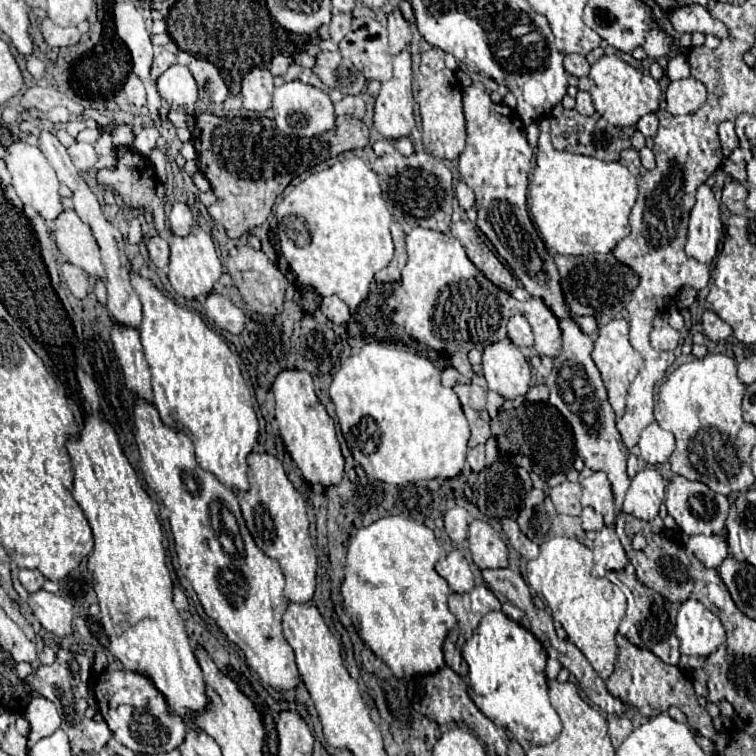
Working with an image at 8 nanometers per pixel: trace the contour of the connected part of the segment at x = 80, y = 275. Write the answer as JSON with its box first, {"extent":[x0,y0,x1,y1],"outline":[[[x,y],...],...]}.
{"extent":[61,262,89,298],"outline":[[[65,262],[61,266],[61,276],[67,284],[67,288],[73,292],[75,298],[85,298],[87,296],[87,288],[89,288],[89,282],[87,282],[87,276],[81,268]]]}

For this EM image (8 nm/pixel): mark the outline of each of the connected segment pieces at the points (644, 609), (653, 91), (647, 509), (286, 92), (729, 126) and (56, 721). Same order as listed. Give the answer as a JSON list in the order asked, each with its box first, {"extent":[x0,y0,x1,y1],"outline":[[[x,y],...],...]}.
[{"extent":[607,570,679,664],"outline":[[[619,570],[619,572],[609,572],[607,578],[617,584],[623,594],[627,596],[627,616],[623,618],[619,626],[619,634],[625,636],[631,644],[637,648],[651,650],[657,658],[661,658],[667,664],[677,664],[679,662],[679,638],[675,636],[675,616],[665,612],[665,600],[651,588],[643,586],[631,570]]]},{"extent":[589,54,661,126],"outline":[[[603,54],[589,72],[589,94],[593,98],[595,110],[613,126],[635,126],[643,114],[657,112],[661,102],[661,88],[659,82],[653,80],[649,74],[641,74],[627,62],[617,56]]]},{"extent":[621,468,665,520],"outline":[[[645,468],[637,472],[625,494],[621,510],[639,518],[653,520],[659,514],[659,506],[665,498],[665,482],[655,468]]]},{"extent":[273,82,335,136],"outline":[[[287,82],[279,88],[275,88],[273,94],[273,120],[277,122],[277,128],[289,136],[315,136],[323,134],[335,124],[335,112],[333,102],[327,94],[323,94],[319,88],[303,84],[303,82]]]},{"extent":[719,122,739,150],"outline":[[[723,122],[719,126],[719,140],[721,140],[721,146],[729,148],[729,150],[735,150],[739,146],[739,138],[735,134],[733,122]]]},{"extent":[25,696,61,748],"outline":[[[37,696],[31,700],[31,704],[25,710],[25,718],[31,722],[31,734],[27,738],[27,746],[31,748],[39,738],[51,736],[59,724],[61,724],[61,716],[55,708],[53,702],[45,700],[43,696]]]}]

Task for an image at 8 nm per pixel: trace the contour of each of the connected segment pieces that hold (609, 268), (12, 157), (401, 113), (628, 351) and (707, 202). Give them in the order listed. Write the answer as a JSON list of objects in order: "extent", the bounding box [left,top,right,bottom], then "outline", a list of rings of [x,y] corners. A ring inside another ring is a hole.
[{"extent":[555,252,639,318],"outline":[[[611,252],[609,254],[587,254],[587,256],[555,256],[561,286],[571,306],[571,312],[577,316],[595,316],[595,318],[611,318],[619,314],[627,302],[633,298],[633,290],[639,284],[639,276],[635,270],[619,262]]]},{"extent":[3,142,63,220],"outline":[[[13,142],[11,146],[7,146],[3,160],[11,174],[11,184],[17,196],[23,200],[23,204],[31,204],[45,220],[55,220],[59,216],[59,210],[63,210],[61,198],[59,198],[59,180],[55,176],[55,170],[43,158],[43,152],[37,146],[31,146],[25,142]]]},{"extent":[373,50,415,140],"outline":[[[407,50],[399,52],[393,62],[393,78],[389,82],[381,84],[381,92],[375,98],[375,116],[373,116],[373,126],[377,132],[385,138],[399,140],[411,134],[415,126],[413,118],[413,92],[411,92],[411,54]]]},{"extent":[593,318,643,418],"outline":[[[623,318],[621,320],[611,320],[611,322],[607,322],[605,326],[599,328],[599,334],[595,338],[593,362],[597,364],[597,368],[603,376],[603,382],[605,382],[607,394],[609,394],[609,404],[613,406],[617,418],[621,418],[623,412],[625,412],[627,390],[629,390],[631,382],[635,380],[637,372],[643,366],[643,356],[629,344],[629,324],[627,324],[627,320],[623,320]]]},{"extent":[687,184,723,264],"outline":[[[703,184],[697,190],[697,202],[691,210],[689,218],[689,234],[687,234],[687,254],[699,262],[709,264],[717,254],[717,244],[723,234],[719,202],[713,196],[713,190]]]}]

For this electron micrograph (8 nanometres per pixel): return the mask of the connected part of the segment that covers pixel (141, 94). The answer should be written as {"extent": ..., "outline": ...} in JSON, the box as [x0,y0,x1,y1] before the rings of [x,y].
{"extent":[123,76,145,106],"outline":[[[129,76],[129,78],[127,78],[123,90],[125,90],[127,98],[129,98],[133,104],[137,104],[137,106],[143,106],[143,104],[145,104],[145,90],[143,90],[143,84],[141,84],[135,76]]]}

